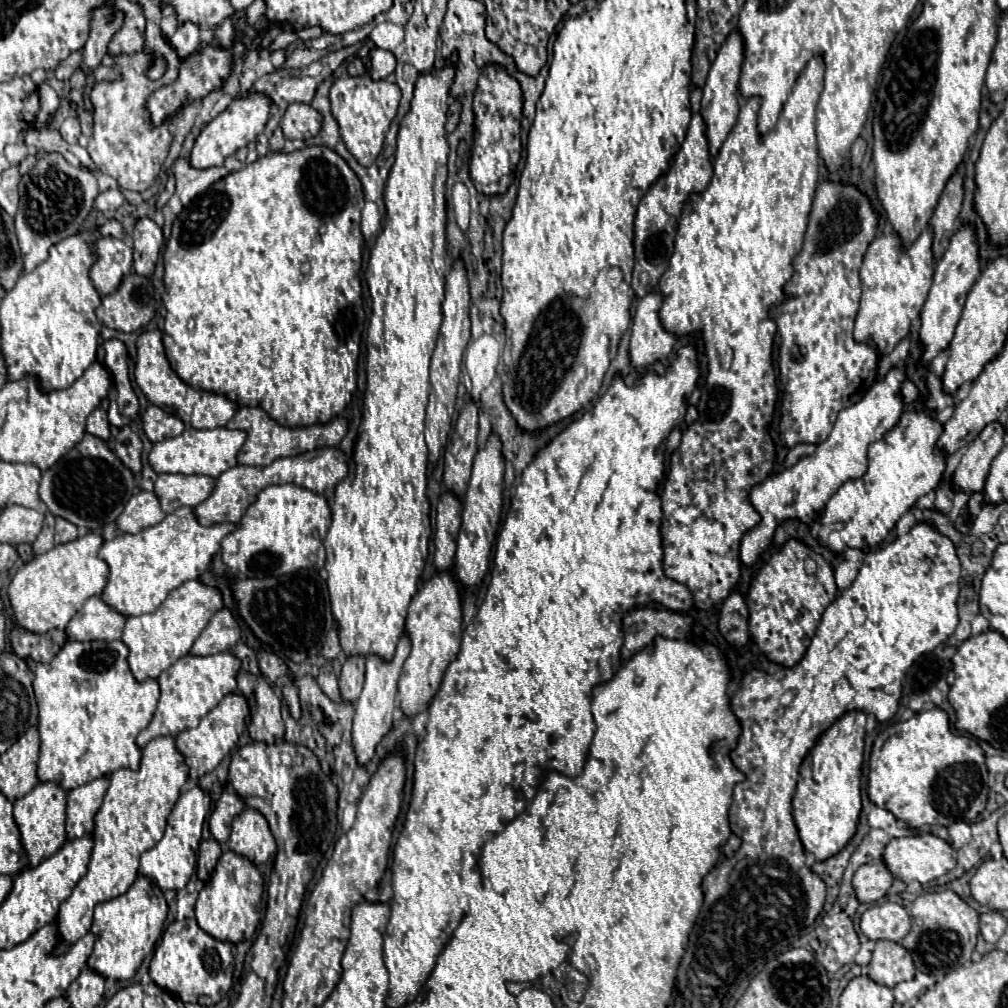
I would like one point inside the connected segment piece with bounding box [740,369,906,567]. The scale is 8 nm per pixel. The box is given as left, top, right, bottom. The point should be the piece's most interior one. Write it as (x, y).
(801, 492)

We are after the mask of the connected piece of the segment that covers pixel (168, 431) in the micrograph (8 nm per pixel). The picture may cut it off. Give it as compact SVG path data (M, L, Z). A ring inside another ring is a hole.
M150 405L142 417L144 421L144 431L146 431L146 437L152 441L152 443L158 443L162 439L168 439L168 437L176 437L180 435L186 425L180 417L176 417L174 413L168 413L156 405Z

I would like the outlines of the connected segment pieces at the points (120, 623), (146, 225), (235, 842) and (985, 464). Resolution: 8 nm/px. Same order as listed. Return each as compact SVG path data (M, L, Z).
M100 595L90 597L84 607L72 617L72 621L66 627L68 639L78 641L114 641L122 637L126 625L126 617L106 605Z
M148 217L138 219L134 227L134 271L138 275L150 277L154 273L164 237L162 229Z
M246 809L232 823L232 835L228 841L230 851L246 857L254 865L266 863L276 854L276 841L262 813Z
M994 421L984 427L984 431L972 441L968 451L964 453L960 465L952 475L952 487L956 491L964 491L966 495L974 495L984 489L986 475L990 471L992 459L1004 447L1004 427Z

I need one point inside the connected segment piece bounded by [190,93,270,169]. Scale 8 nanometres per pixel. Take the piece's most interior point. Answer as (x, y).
(245, 119)

